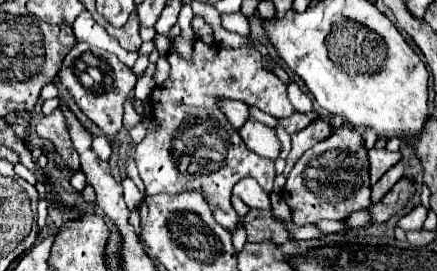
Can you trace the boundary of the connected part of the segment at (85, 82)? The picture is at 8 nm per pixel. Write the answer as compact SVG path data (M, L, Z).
M77 42L63 60L59 82L71 92L77 106L101 128L101 132L111 142L115 142L117 132L121 130L123 104L137 84L137 74L129 66L125 66L115 54L105 50L93 50L91 46Z

